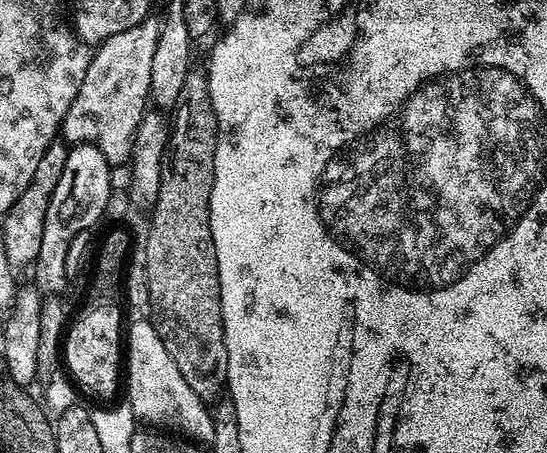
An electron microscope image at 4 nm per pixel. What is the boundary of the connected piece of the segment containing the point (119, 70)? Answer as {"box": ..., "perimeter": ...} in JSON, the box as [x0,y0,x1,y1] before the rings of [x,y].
{"box":[60,18,160,165],"perimeter":[[[149,18],[138,26],[130,26],[130,30],[122,30],[110,38],[106,38],[93,51],[92,61],[86,70],[86,78],[82,78],[82,90],[78,90],[78,98],[66,110],[66,118],[60,124],[60,136],[63,143],[69,146],[89,144],[102,150],[109,165],[128,164],[132,158],[132,147],[140,119],[150,104],[150,66],[154,59],[154,46],[160,33],[160,20]]]}

